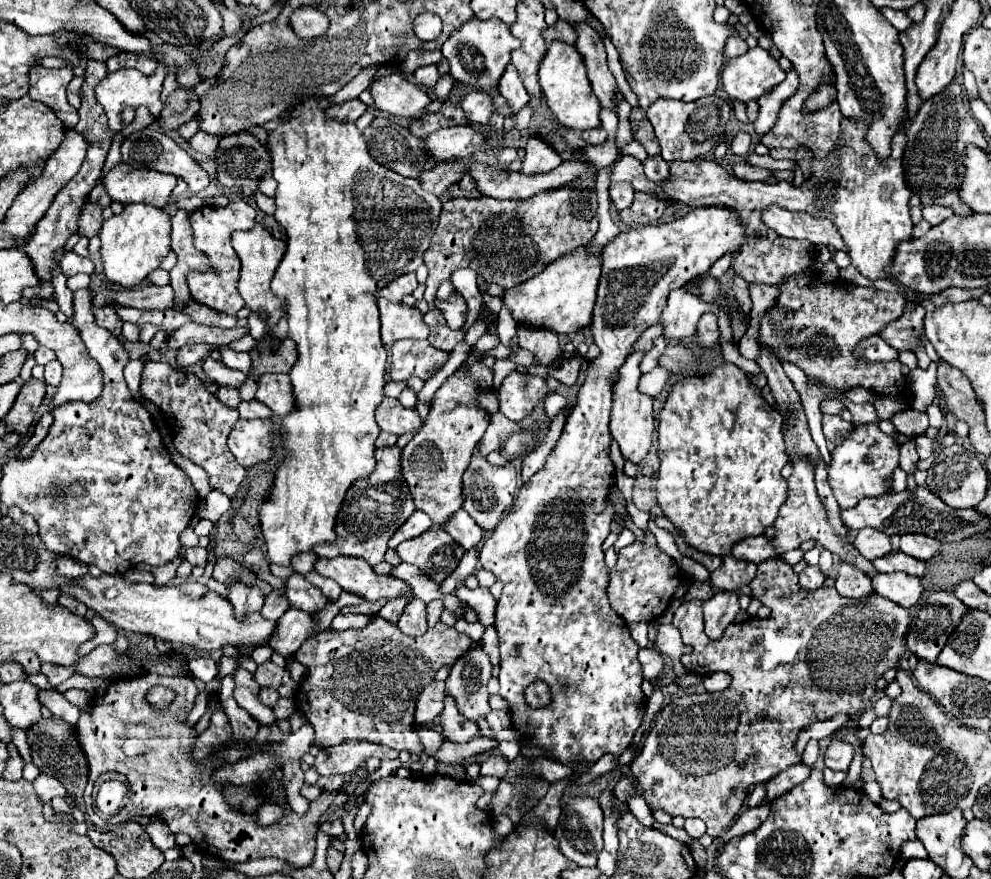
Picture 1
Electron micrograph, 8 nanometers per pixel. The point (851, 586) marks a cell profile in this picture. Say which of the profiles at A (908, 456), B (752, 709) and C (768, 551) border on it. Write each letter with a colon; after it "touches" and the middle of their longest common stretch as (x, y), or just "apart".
A: apart
B: touches (856, 597)
C: apart

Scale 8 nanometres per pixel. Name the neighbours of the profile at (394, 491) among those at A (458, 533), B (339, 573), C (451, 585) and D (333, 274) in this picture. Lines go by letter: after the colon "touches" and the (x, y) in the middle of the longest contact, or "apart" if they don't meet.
A: apart
B: touches (349, 556)
C: apart
D: touches (343, 501)

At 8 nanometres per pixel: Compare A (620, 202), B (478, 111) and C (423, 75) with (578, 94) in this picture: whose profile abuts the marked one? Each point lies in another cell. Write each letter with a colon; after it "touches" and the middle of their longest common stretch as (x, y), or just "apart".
A: apart
B: apart
C: apart

